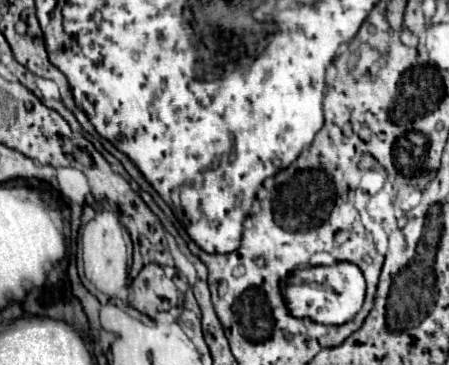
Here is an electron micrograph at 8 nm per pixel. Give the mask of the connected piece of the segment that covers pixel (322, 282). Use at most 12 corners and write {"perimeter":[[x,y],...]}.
{"perimeter":[[340,261],[284,281],[290,313],[342,325],[360,311],[362,271]]}

